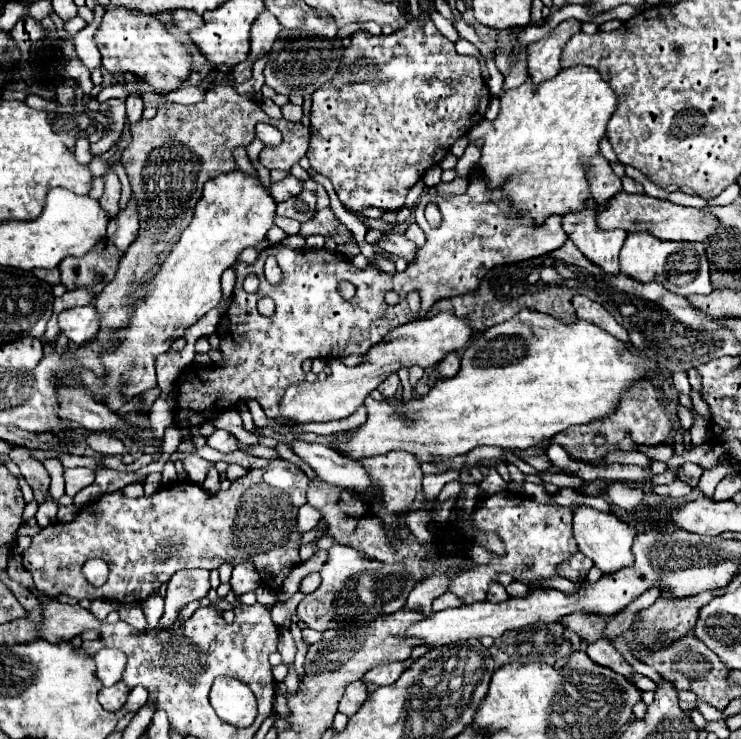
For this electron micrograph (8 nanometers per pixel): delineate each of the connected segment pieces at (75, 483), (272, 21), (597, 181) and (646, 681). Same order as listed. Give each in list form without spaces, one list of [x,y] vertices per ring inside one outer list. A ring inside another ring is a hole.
[[[64,468],[68,496],[76,496],[84,486],[94,482],[94,472],[88,468]]]
[[[264,10],[258,18],[256,18],[256,24],[252,24],[252,32],[250,32],[250,56],[254,60],[258,60],[262,54],[266,54],[272,44],[276,42],[276,36],[280,34],[282,26],[278,24],[276,16],[272,16],[272,12]]]
[[[598,154],[592,162],[590,162],[590,172],[588,172],[588,180],[590,180],[590,186],[592,186],[592,198],[604,206],[608,204],[608,200],[618,194],[622,190],[621,179],[612,172],[610,168],[610,162]]]
[[[635,674],[634,676],[628,678],[632,684],[634,684],[639,690],[642,691],[653,691],[657,689],[657,685],[650,678],[643,676],[641,674]]]

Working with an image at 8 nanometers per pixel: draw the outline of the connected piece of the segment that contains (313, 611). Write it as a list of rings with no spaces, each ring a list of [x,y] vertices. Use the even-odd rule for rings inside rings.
[[[332,546],[328,550],[328,560],[320,568],[320,576],[320,588],[306,594],[298,604],[298,618],[318,632],[348,628],[352,624],[370,624],[376,616],[392,614],[404,606],[410,590],[414,588],[412,576],[402,566],[380,564],[348,546]]]

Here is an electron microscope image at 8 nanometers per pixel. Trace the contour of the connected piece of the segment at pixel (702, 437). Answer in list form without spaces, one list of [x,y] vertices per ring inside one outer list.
[[[696,416],[696,422],[690,428],[690,438],[692,438],[692,446],[704,444],[708,440],[708,422],[702,420],[700,416]]]

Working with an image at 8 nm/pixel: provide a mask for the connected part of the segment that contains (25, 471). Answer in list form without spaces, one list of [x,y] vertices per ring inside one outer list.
[[[12,450],[10,452],[10,460],[20,468],[22,476],[26,478],[26,482],[34,490],[36,502],[44,502],[44,496],[48,494],[48,486],[50,486],[50,476],[48,476],[46,468],[42,466],[42,462],[34,460],[24,450]]]

